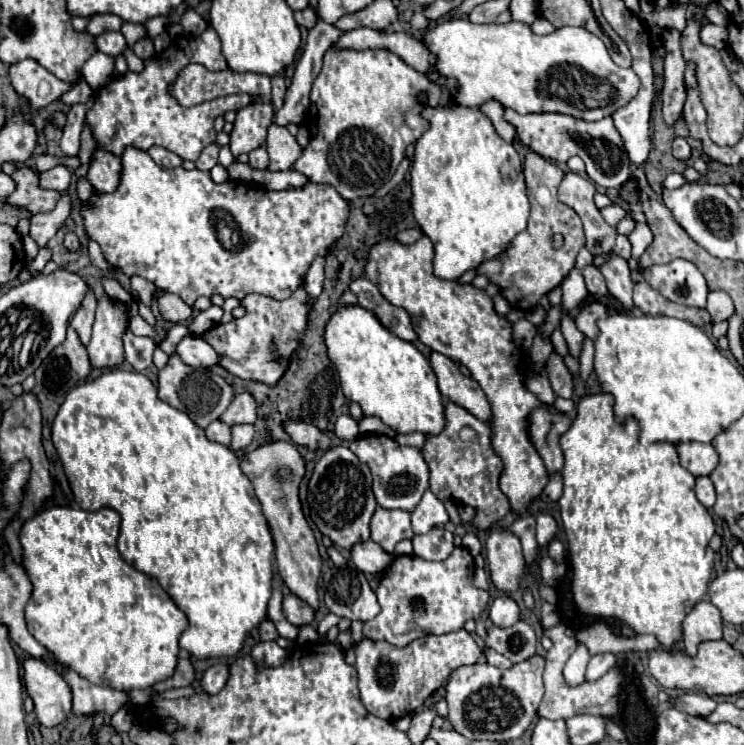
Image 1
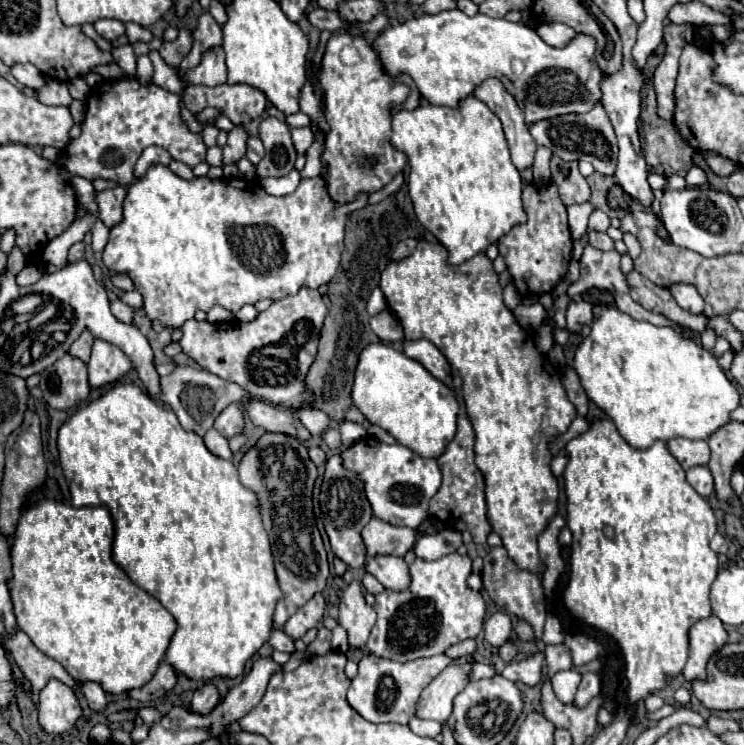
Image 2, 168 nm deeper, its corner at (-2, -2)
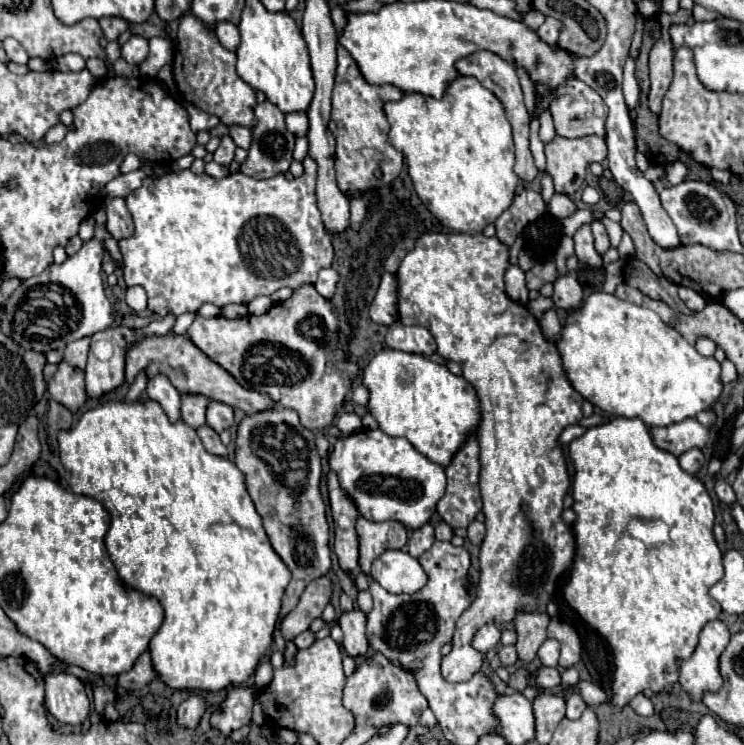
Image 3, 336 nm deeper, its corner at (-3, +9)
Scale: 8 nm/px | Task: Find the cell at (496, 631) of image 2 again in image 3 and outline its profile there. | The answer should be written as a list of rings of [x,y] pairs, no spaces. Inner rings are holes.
[[[486,623],[478,629],[476,637],[474,637],[474,647],[482,653],[490,651],[492,647],[496,647],[500,641],[500,627],[496,623]]]

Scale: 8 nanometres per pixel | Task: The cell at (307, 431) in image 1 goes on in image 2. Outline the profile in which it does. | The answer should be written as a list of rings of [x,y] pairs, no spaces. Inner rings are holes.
[[[249,400],[245,404],[245,410],[247,410],[251,422],[255,426],[265,428],[267,432],[281,432],[281,434],[287,434],[287,436],[295,436],[301,442],[311,438],[309,430],[293,414],[289,414],[281,408],[273,408],[271,404],[265,404],[265,402],[259,402],[259,400]]]

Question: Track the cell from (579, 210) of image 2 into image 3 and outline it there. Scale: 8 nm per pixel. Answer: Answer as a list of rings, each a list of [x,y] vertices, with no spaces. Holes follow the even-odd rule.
[[[554,193],[552,199],[550,199],[550,205],[548,205],[548,211],[550,211],[556,219],[566,219],[566,217],[570,217],[570,215],[576,213],[576,205],[574,205],[574,201],[572,201],[568,195]]]

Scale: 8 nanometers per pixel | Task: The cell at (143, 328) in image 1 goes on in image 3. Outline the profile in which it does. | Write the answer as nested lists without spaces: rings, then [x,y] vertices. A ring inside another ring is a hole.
[[[302,285],[294,289],[290,299],[276,303],[264,315],[248,315],[240,319],[226,319],[222,315],[216,315],[206,319],[196,313],[194,323],[186,331],[186,337],[214,363],[224,367],[242,387],[266,393],[276,403],[282,403],[282,407],[294,409],[306,429],[324,429],[332,425],[352,379],[358,375],[358,367],[346,361],[346,355],[342,353],[342,345],[346,345],[344,337],[340,337],[338,347],[338,315],[334,313],[330,301],[324,299],[314,285]]]

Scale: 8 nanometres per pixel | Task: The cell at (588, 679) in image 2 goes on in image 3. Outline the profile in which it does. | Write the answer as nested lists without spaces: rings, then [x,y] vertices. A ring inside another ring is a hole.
[[[574,687],[570,693],[566,693],[566,717],[578,719],[584,709],[586,709],[586,703],[584,703],[580,691]]]

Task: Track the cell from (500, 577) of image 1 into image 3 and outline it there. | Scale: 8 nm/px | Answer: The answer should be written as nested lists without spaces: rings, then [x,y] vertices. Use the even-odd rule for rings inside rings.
[[[516,611],[516,617],[514,617],[514,625],[516,625],[516,633],[518,633],[516,651],[518,651],[518,657],[524,661],[524,667],[530,665],[538,647],[546,639],[548,623],[550,623],[548,613]]]

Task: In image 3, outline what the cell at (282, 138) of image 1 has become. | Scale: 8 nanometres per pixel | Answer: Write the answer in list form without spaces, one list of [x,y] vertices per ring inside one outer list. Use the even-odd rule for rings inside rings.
[[[264,101],[256,107],[256,117],[258,117],[258,125],[252,129],[252,145],[248,149],[248,159],[242,163],[240,171],[250,177],[258,177],[258,179],[286,173],[292,163],[294,135],[286,129],[284,113],[276,105],[272,105],[270,101]]]

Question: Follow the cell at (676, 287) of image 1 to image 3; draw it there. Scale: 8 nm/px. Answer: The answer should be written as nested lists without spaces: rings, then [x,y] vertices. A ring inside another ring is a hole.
[[[680,287],[680,299],[682,299],[692,311],[702,311],[702,309],[706,307],[706,299],[704,299],[700,293],[696,293],[694,289],[690,289],[690,287]]]

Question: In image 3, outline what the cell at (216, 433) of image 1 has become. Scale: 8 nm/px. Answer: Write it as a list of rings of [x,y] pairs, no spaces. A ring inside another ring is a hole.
[[[202,425],[202,427],[196,429],[196,433],[198,433],[198,437],[200,437],[202,443],[204,443],[204,447],[206,447],[210,453],[220,455],[220,457],[226,457],[226,455],[228,455],[226,445],[220,441],[220,435],[218,435],[214,429],[210,429],[208,425]]]

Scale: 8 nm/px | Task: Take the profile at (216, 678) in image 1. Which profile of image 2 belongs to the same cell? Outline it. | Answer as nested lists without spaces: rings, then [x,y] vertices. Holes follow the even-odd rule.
[[[203,684],[201,688],[195,690],[193,700],[191,700],[191,710],[195,714],[209,714],[219,702],[219,692],[213,684]]]

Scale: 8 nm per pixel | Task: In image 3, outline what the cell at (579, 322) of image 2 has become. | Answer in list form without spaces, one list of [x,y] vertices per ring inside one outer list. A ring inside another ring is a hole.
[[[558,277],[554,281],[554,305],[564,311],[574,311],[582,305],[582,287],[574,277]]]

